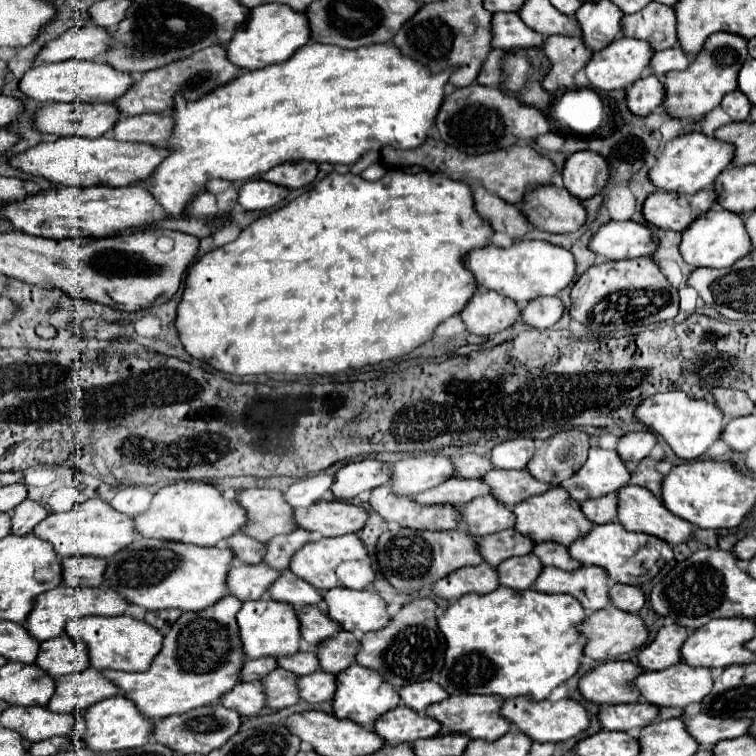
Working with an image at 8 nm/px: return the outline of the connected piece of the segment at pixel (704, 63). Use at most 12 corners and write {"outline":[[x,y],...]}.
{"outline":[[716,32],[688,70],[666,76],[664,106],[702,120],[736,90],[748,40]]}

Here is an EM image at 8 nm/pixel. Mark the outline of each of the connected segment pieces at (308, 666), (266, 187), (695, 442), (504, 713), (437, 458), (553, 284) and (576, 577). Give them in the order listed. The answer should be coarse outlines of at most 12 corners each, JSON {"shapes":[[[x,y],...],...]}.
{"shapes":[[[312,650],[296,652],[292,658],[278,658],[278,668],[296,676],[320,668]],[[250,180],[238,202],[246,210],[266,210],[288,196],[288,188]],[[684,392],[648,396],[634,416],[682,460],[700,458],[726,424]],[[568,698],[502,702],[500,716],[534,742],[564,742],[590,724]],[[442,454],[390,464],[398,496],[430,490],[452,474]],[[518,240],[466,256],[480,290],[522,308],[576,276],[570,250]],[[598,566],[544,568],[534,588],[570,594],[586,612],[606,608],[608,574]]]}

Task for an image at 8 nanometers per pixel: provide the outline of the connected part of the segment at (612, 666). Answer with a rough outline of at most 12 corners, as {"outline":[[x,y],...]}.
{"outline":[[604,662],[578,692],[598,706],[638,702],[634,662]]}

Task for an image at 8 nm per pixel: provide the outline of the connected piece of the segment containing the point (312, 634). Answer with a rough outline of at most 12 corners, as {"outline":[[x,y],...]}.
{"outline":[[316,606],[296,610],[300,636],[316,646],[340,628]]}

